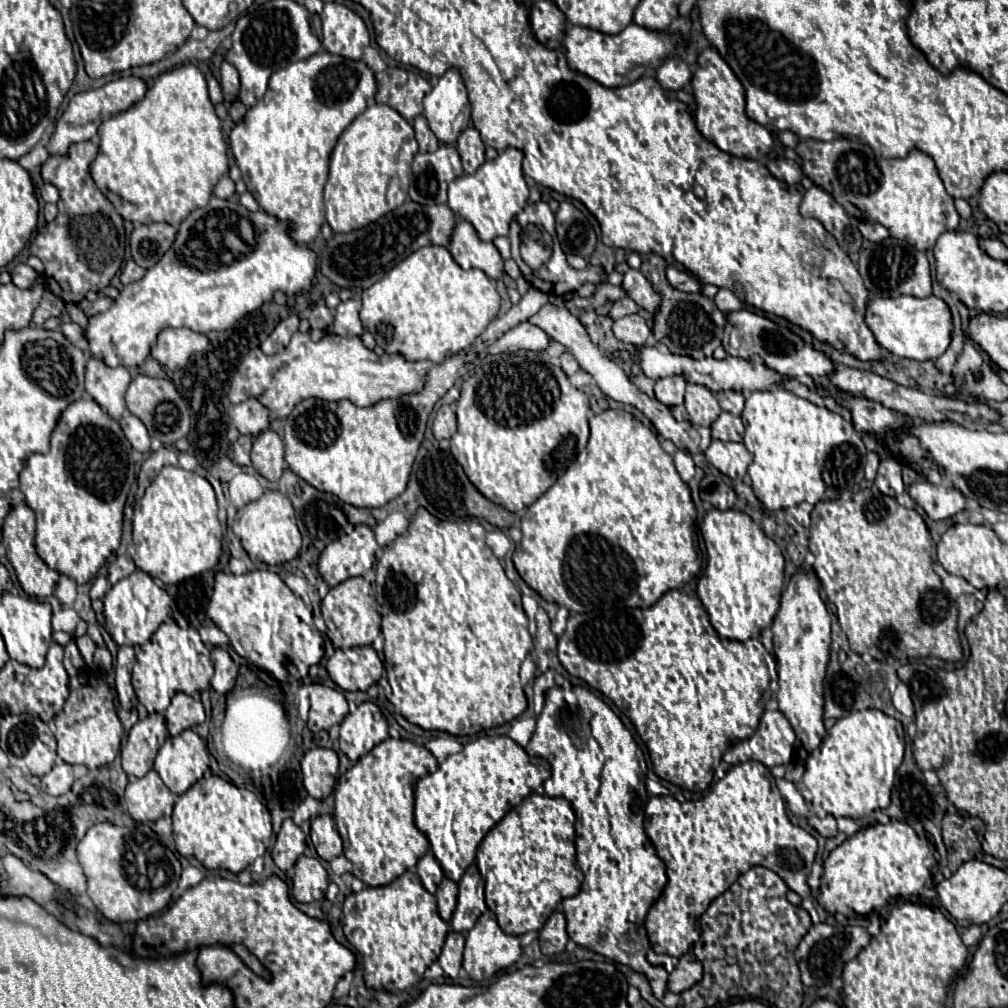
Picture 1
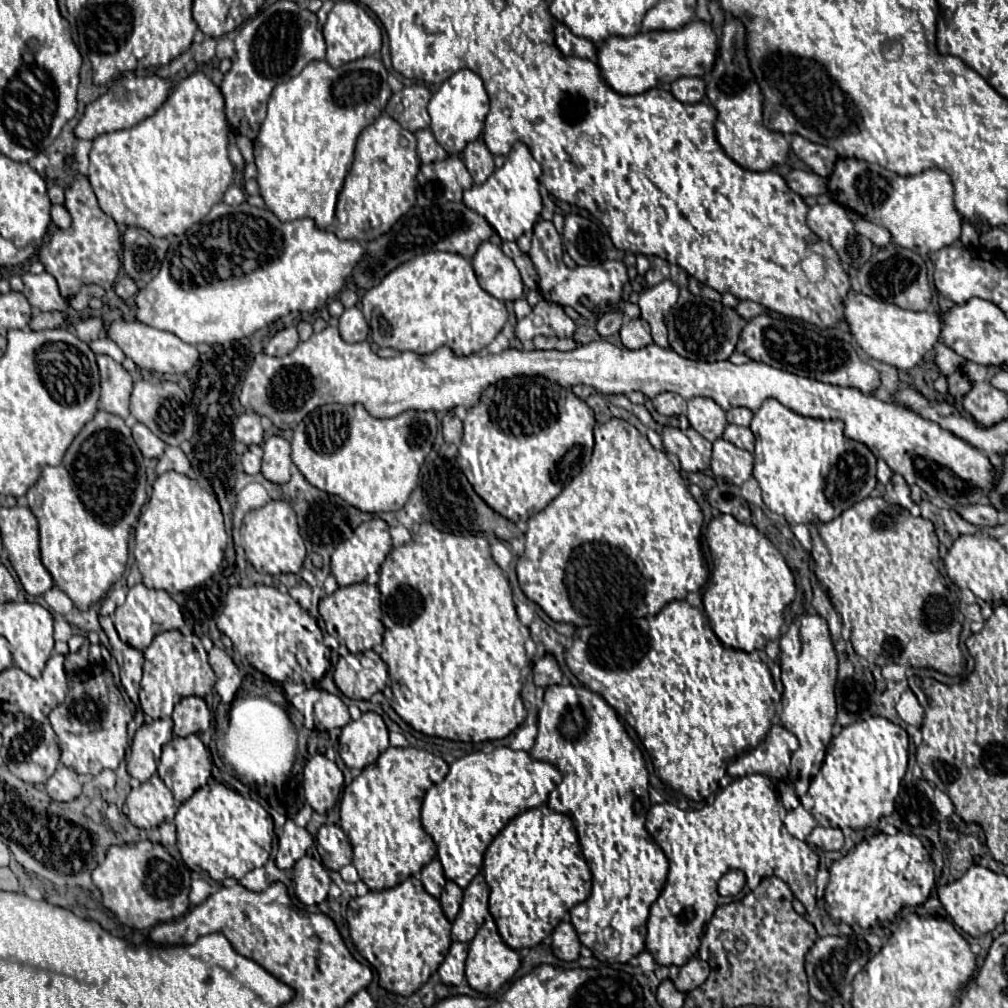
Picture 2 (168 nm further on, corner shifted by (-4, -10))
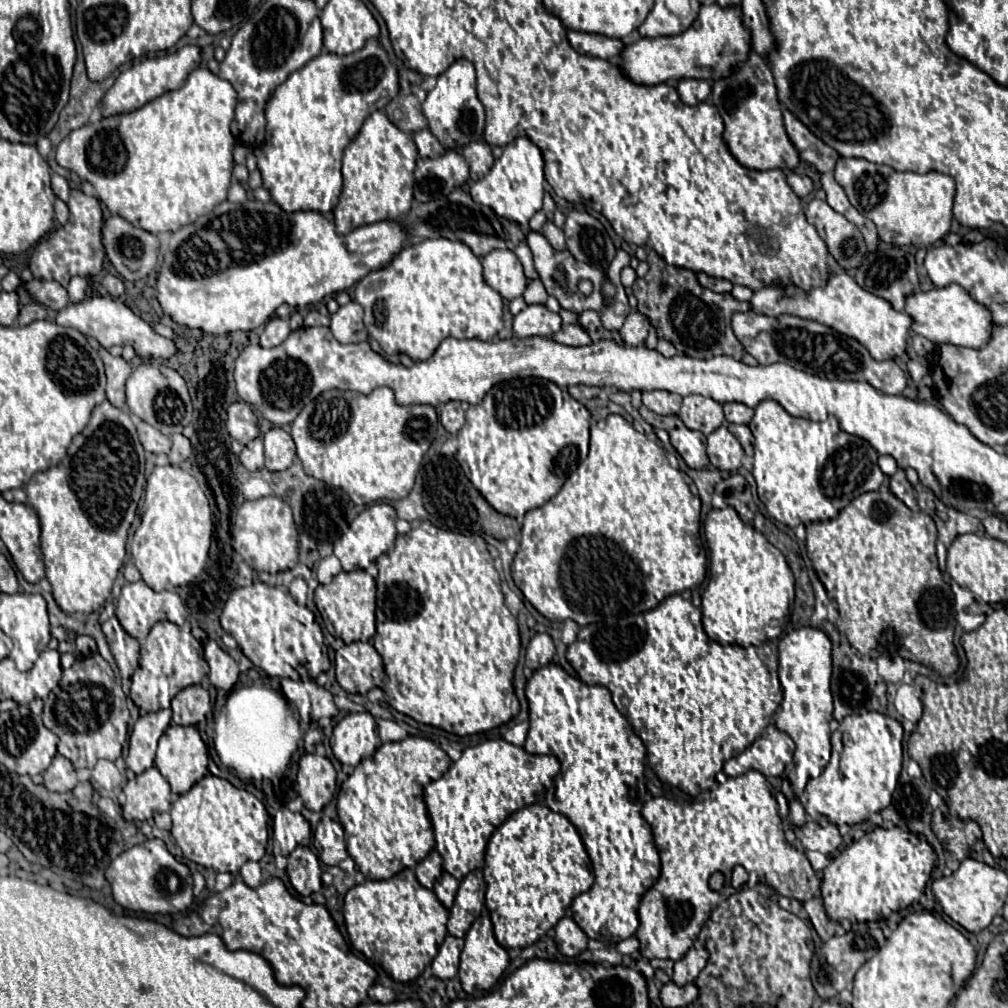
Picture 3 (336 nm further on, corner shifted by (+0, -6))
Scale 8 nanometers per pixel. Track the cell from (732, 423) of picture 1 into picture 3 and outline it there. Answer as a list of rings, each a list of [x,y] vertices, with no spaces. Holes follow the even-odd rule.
[[[725,423],[729,427],[729,431],[739,439],[739,443],[743,445],[747,455],[753,455],[753,435],[748,425],[735,425],[735,423]]]

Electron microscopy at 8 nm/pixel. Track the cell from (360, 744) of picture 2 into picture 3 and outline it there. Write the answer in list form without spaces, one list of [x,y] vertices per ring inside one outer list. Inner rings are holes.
[[[367,711],[345,715],[333,729],[331,749],[343,765],[359,765],[381,745],[375,717]]]

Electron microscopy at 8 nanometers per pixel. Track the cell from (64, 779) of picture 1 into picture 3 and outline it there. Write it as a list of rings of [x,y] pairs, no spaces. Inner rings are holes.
[[[55,755],[53,763],[45,771],[45,787],[49,791],[65,793],[65,791],[71,791],[77,783],[79,783],[77,773],[75,773],[75,767],[71,765],[71,761],[65,759],[63,755]]]

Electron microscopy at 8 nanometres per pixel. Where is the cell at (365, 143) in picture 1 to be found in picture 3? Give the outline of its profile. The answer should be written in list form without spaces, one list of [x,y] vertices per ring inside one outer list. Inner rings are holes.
[[[373,111],[343,153],[343,188],[333,211],[337,233],[345,235],[361,225],[397,219],[409,211],[415,185],[415,159],[417,147],[413,143],[413,135],[397,129],[383,111]]]

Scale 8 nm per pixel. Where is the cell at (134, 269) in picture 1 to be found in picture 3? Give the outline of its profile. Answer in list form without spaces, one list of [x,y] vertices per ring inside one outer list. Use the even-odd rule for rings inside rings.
[[[105,275],[105,277],[103,277],[103,287],[105,287],[113,297],[121,297],[123,291],[125,291],[121,279],[115,277],[115,275]]]

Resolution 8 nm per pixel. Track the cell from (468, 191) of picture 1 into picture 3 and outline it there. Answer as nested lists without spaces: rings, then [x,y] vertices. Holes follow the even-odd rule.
[[[521,137],[513,143],[509,143],[503,149],[503,155],[491,167],[491,171],[483,179],[479,179],[471,185],[471,197],[477,203],[491,207],[497,215],[501,215],[509,221],[521,223],[521,225],[527,225],[529,219],[543,207],[543,193],[545,193],[543,181],[537,179],[529,167],[529,161],[527,161],[529,145],[531,145],[531,141],[527,137]]]

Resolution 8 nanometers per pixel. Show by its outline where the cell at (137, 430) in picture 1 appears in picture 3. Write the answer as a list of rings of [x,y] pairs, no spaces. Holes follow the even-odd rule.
[[[141,423],[137,427],[137,431],[141,435],[141,443],[143,443],[145,451],[151,451],[151,453],[169,453],[171,439],[167,435],[163,435],[159,429],[151,427],[149,423]]]

